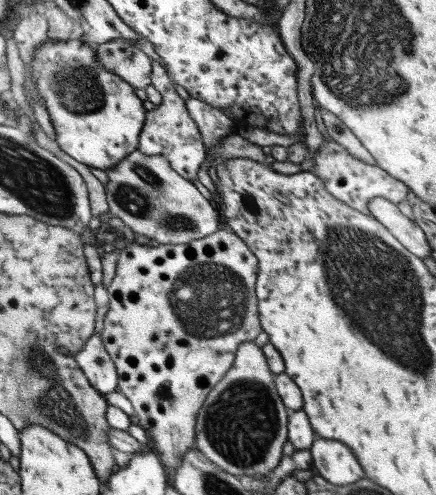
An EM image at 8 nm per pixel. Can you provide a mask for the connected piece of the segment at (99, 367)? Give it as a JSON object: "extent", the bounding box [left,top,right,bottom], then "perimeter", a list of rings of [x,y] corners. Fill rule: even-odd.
{"extent":[74,333,118,395],"perimeter":[[[92,333],[74,356],[88,383],[102,395],[113,392],[118,376],[111,357],[101,344],[100,333]]]}

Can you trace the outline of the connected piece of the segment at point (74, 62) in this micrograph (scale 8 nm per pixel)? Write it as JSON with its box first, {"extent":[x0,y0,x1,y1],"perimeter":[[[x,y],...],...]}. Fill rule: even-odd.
{"extent":[30,36,146,172],"perimeter":[[[77,36],[60,41],[46,38],[34,48],[30,60],[30,79],[53,125],[55,142],[78,163],[105,172],[136,149],[146,110],[130,84],[101,66],[93,46],[80,41]]]}

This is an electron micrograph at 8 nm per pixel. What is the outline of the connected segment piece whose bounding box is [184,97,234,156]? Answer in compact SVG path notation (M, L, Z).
M189 97L184 100L184 105L188 115L200 132L207 155L210 156L212 146L219 142L221 137L233 133L233 122L225 117L219 109L213 108L200 100Z

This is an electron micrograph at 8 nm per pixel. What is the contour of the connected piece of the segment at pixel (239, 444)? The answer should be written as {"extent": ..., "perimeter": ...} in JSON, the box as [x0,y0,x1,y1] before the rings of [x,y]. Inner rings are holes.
{"extent":[194,341,287,477],"perimeter":[[[253,341],[244,342],[237,345],[229,370],[207,393],[206,399],[199,407],[194,426],[196,448],[221,470],[236,477],[263,476],[274,469],[282,457],[283,443],[286,441],[287,418],[287,408],[283,406],[276,391],[274,374],[266,363],[262,348],[255,345]]]}

